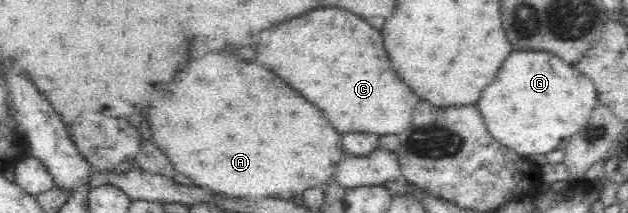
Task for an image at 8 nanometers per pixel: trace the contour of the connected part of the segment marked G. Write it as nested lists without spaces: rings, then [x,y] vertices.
[[[513,52],[493,84],[481,92],[477,110],[489,134],[523,157],[563,148],[561,144],[589,123],[598,104],[594,82],[561,57],[550,52]]]

